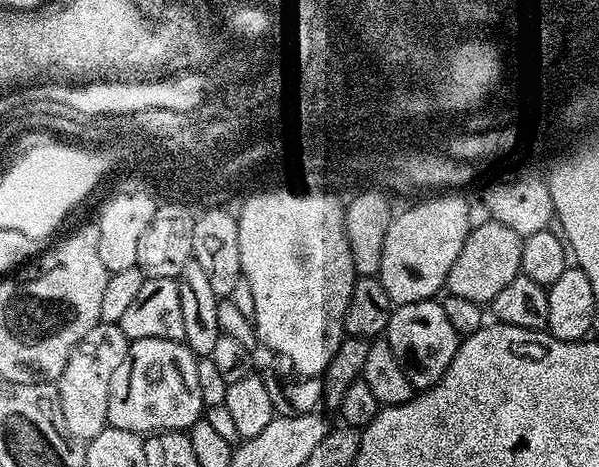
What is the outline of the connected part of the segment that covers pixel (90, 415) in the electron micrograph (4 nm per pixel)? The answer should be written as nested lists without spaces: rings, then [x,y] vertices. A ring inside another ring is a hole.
[[[97,324],[87,330],[85,337],[71,350],[63,374],[55,382],[59,406],[63,410],[63,422],[76,440],[88,442],[94,440],[109,422],[107,410],[113,388],[113,375],[122,371],[126,363],[129,341],[123,330],[116,324]]]

